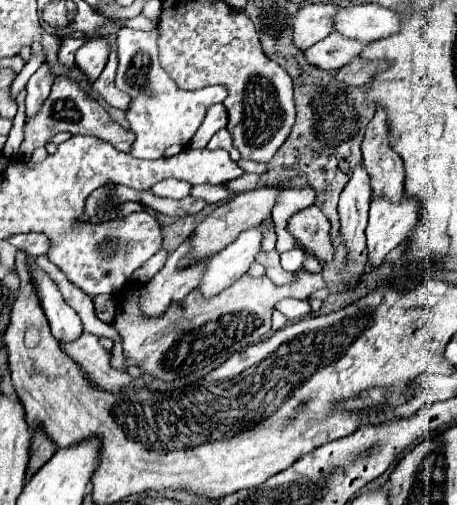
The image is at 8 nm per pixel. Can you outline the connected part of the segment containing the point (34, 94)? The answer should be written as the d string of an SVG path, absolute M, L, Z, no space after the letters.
M41 66L27 82L27 98L25 98L25 114L27 120L31 120L35 114L39 114L43 102L47 100L49 92L51 92L51 84L53 84L53 76L49 72L49 66Z

